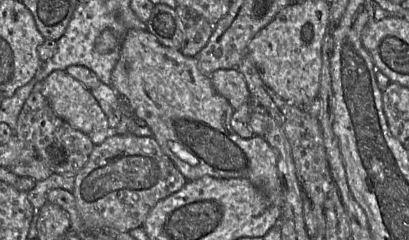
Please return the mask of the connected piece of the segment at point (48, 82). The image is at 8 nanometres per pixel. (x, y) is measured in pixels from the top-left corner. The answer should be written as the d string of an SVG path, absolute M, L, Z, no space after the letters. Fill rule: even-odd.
M53 71L41 83L37 83L33 91L41 92L54 113L71 127L85 133L94 145L103 143L111 136L108 116L101 109L97 100L82 83L69 76L66 71Z

